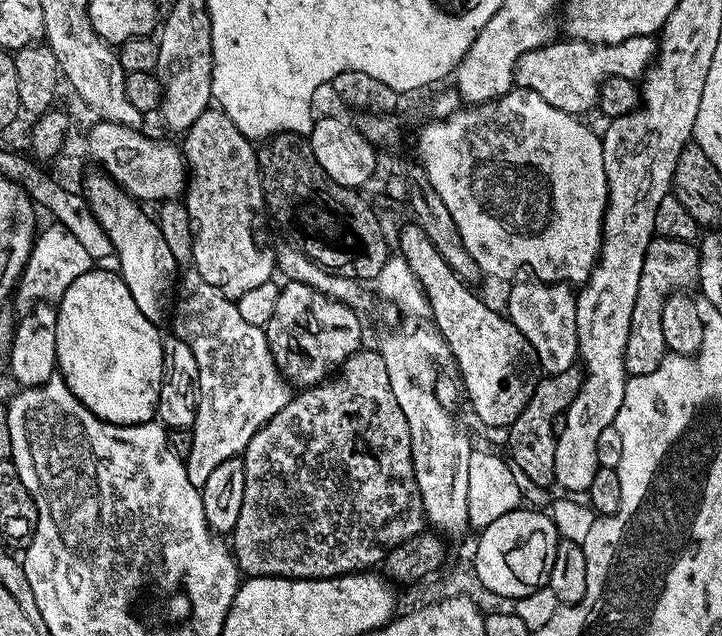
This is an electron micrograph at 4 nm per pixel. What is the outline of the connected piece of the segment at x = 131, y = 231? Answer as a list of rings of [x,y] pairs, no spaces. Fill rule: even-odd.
[[[89,175],[84,180],[82,195],[87,200],[94,218],[98,218],[102,230],[106,230],[110,238],[114,260],[120,263],[118,275],[126,282],[138,310],[142,310],[142,314],[146,314],[152,324],[167,325],[172,318],[174,289],[178,284],[178,265],[174,254],[170,254],[170,249],[166,247],[166,238],[162,238],[159,223],[153,217],[151,220],[140,209],[143,207],[111,176],[99,175]]]

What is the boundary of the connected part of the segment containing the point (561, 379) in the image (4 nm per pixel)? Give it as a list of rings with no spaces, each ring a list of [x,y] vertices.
[[[576,370],[556,375],[545,375],[537,383],[534,394],[530,398],[530,402],[526,402],[522,414],[518,414],[515,422],[509,424],[506,429],[509,452],[507,455],[510,457],[515,471],[524,480],[526,478],[530,483],[537,484],[540,488],[552,488],[556,483],[554,450],[557,434],[553,431],[552,421],[558,414],[568,412],[576,397],[576,391],[580,388],[581,379],[581,373]]]

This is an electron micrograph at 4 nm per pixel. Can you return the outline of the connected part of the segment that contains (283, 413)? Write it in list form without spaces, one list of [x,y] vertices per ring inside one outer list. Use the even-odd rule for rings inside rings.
[[[364,348],[361,352],[360,349],[353,351],[351,358],[341,364],[331,378],[311,388],[297,391],[288,404],[282,406],[282,410],[278,410],[278,414],[274,414],[274,418],[270,418],[270,422],[266,422],[266,426],[262,426],[258,434],[254,434],[254,438],[250,438],[250,442],[244,447],[242,459],[246,490],[242,494],[242,514],[238,514],[236,528],[230,533],[230,551],[236,558],[237,568],[245,577],[285,576],[291,580],[325,580],[331,576],[349,576],[352,572],[362,572],[379,565],[384,555],[394,550],[394,546],[425,531],[426,513],[418,482],[414,474],[408,474],[414,472],[410,426],[406,422],[406,414],[402,414],[402,406],[398,406],[398,398],[394,398],[394,390],[390,390],[390,374],[386,374],[386,362],[378,350],[372,349],[371,352]]]

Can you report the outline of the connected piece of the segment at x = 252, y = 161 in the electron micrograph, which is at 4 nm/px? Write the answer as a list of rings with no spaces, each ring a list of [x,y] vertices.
[[[216,106],[203,112],[198,122],[194,122],[194,126],[183,133],[182,140],[184,162],[190,173],[182,199],[192,219],[191,263],[194,271],[202,274],[202,278],[206,278],[210,286],[217,288],[228,300],[236,301],[242,294],[262,286],[262,282],[271,280],[274,276],[273,249],[260,248],[256,241],[256,211],[265,207],[257,149],[253,141],[246,139],[242,130],[238,130],[231,118]]]

